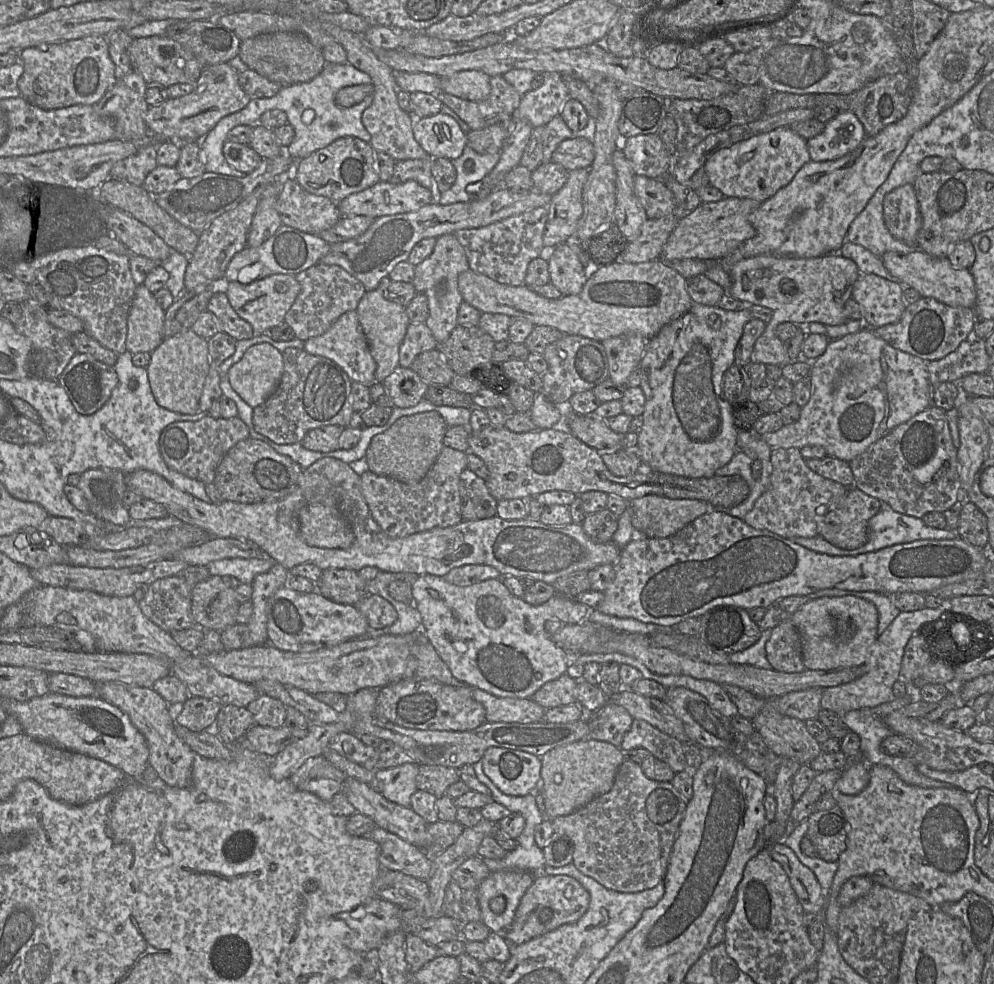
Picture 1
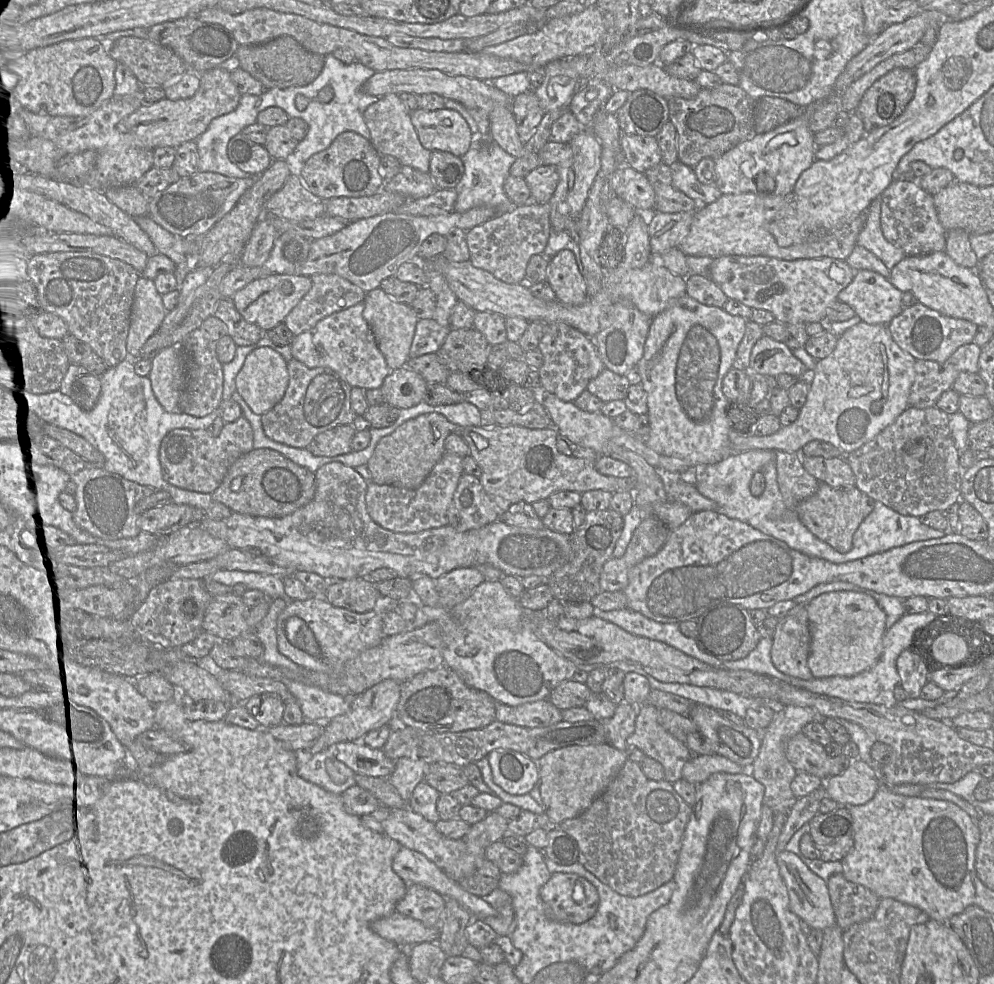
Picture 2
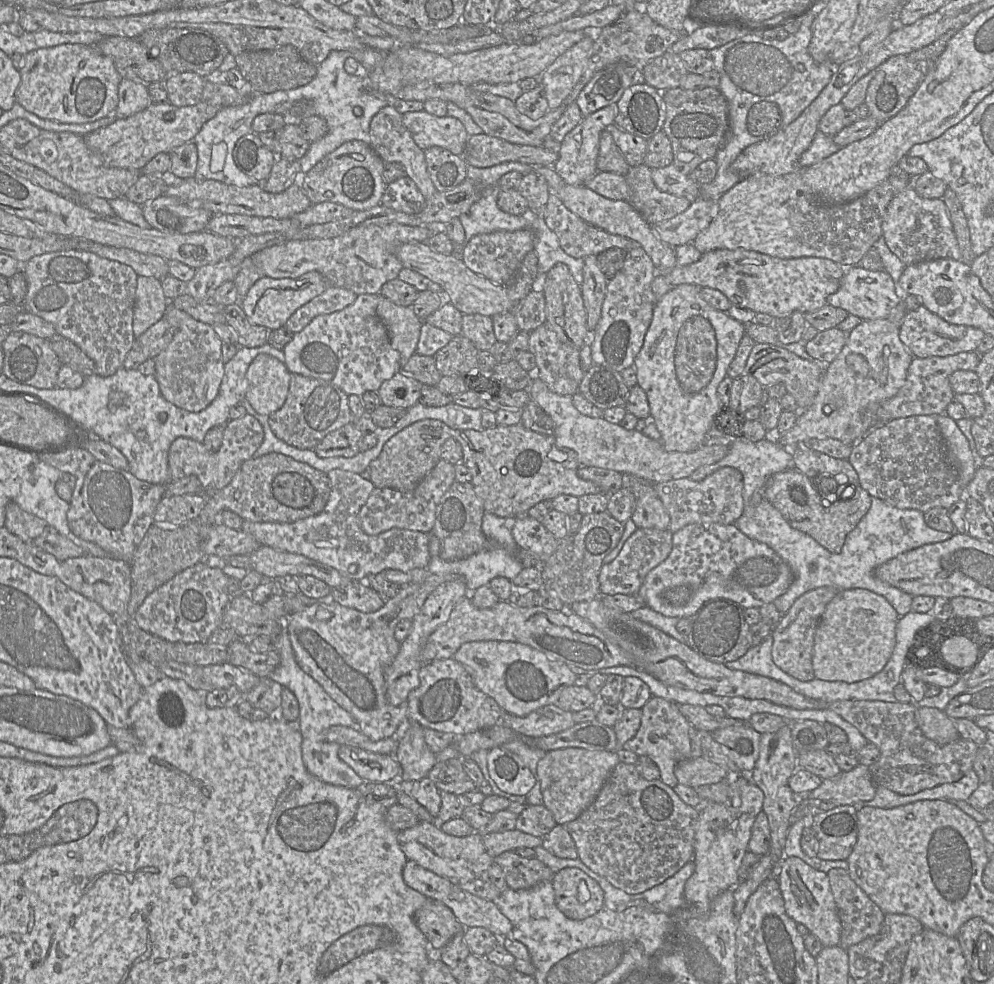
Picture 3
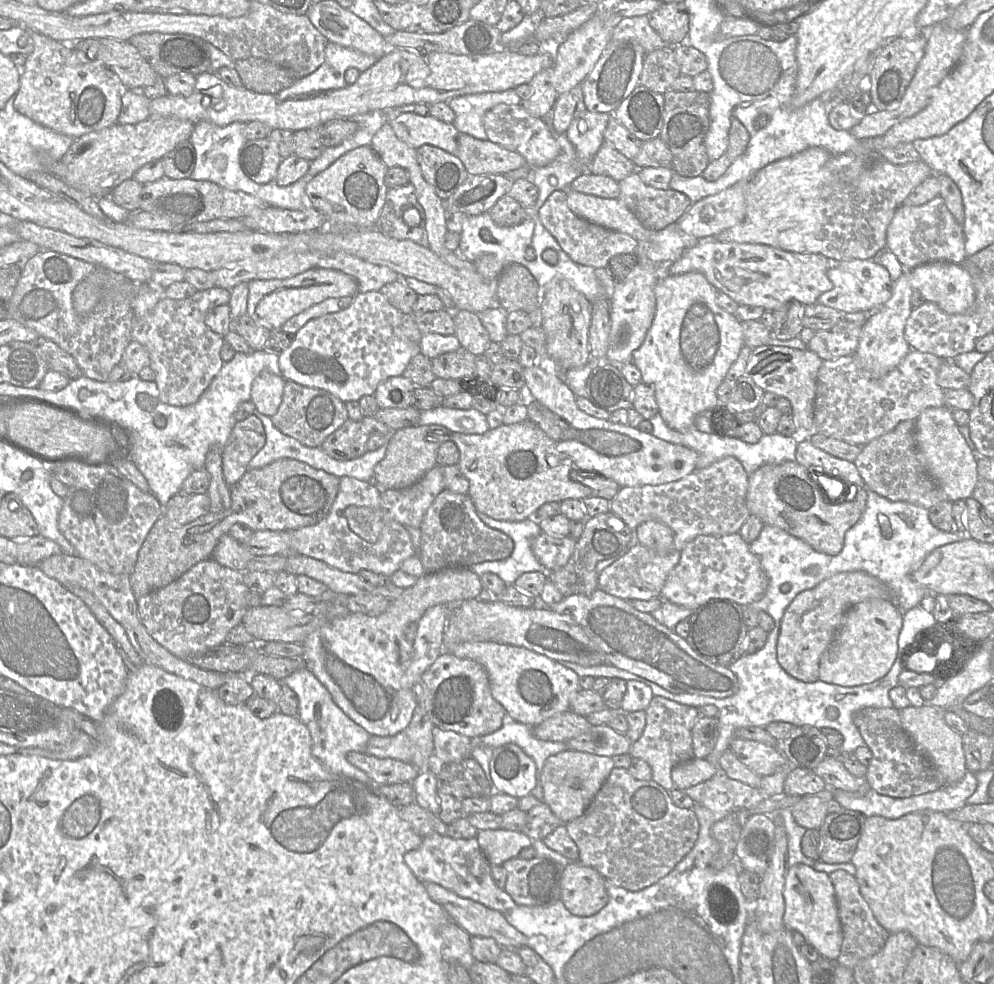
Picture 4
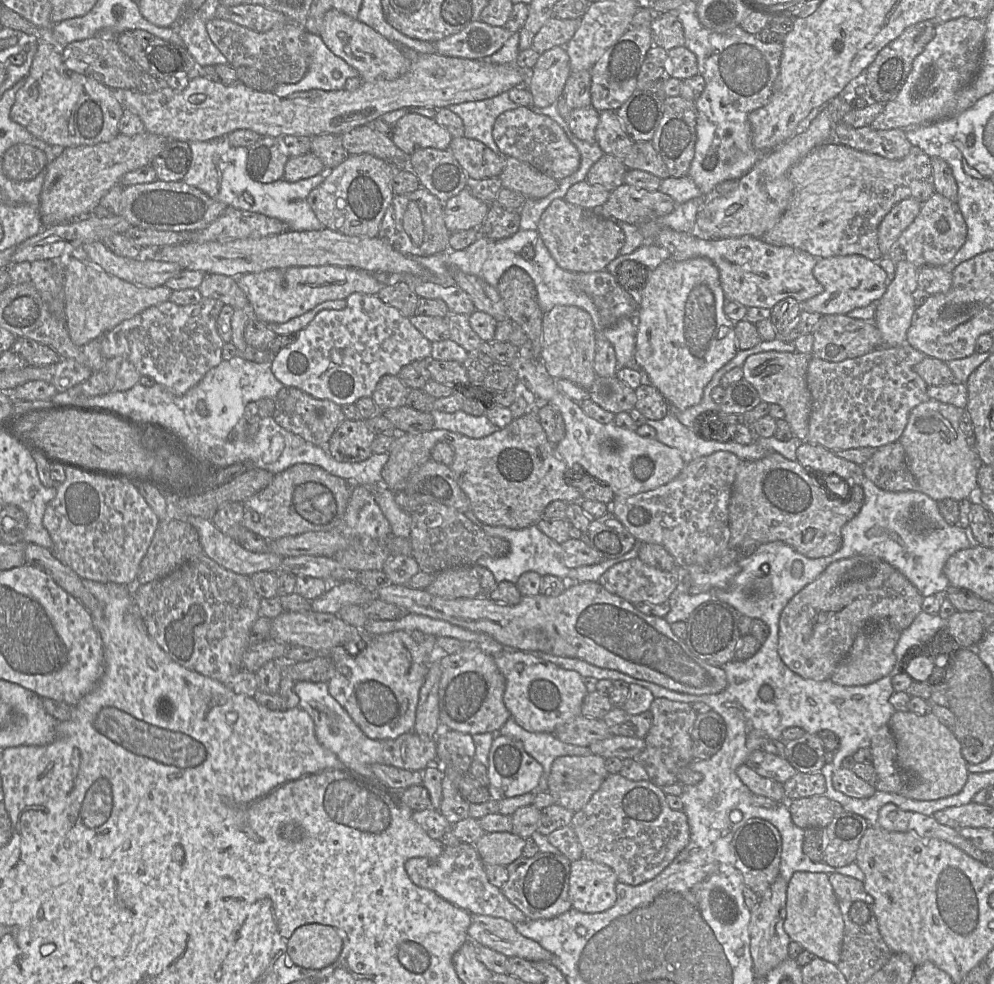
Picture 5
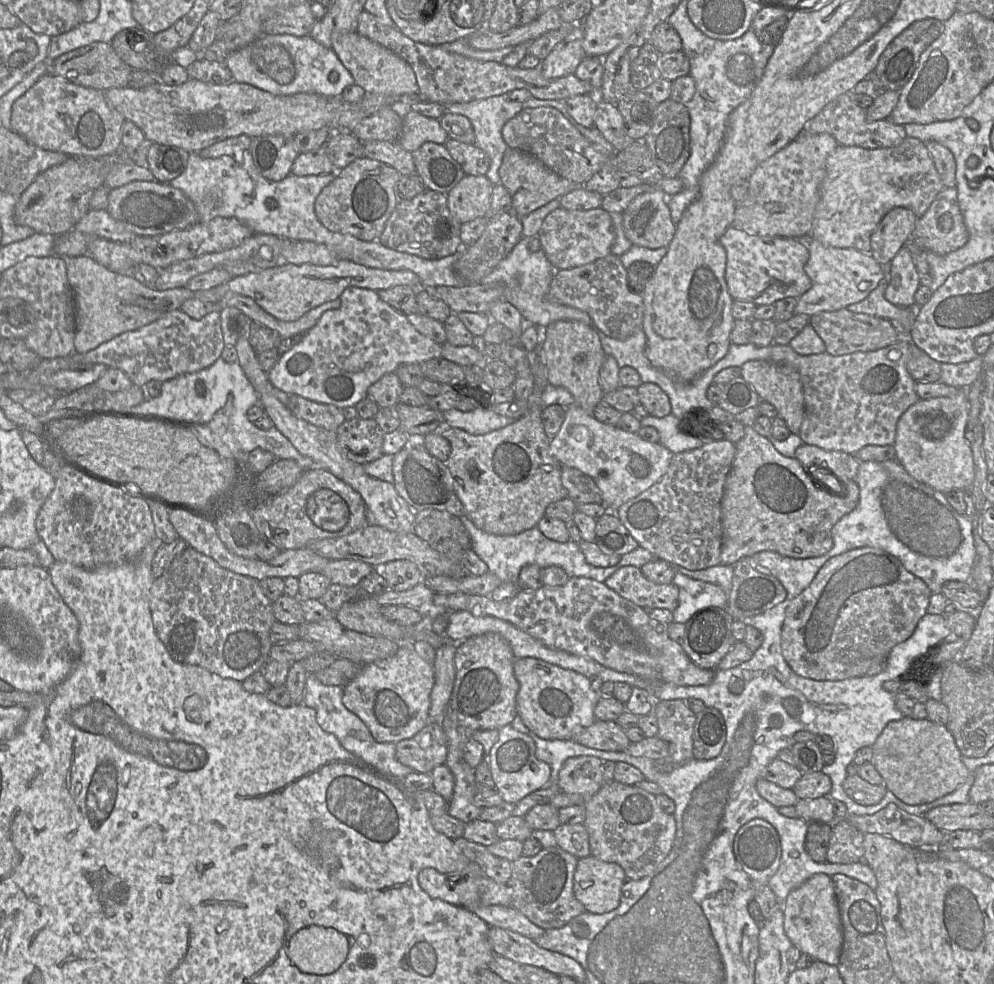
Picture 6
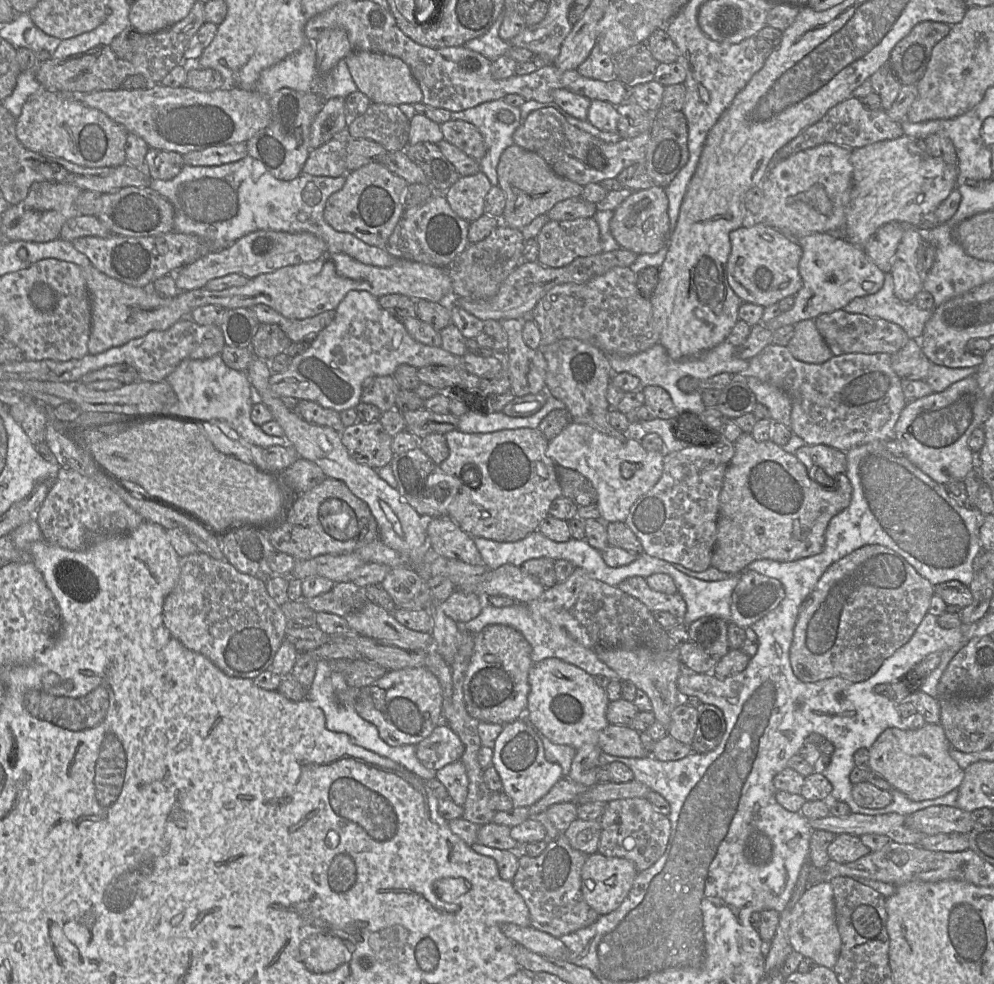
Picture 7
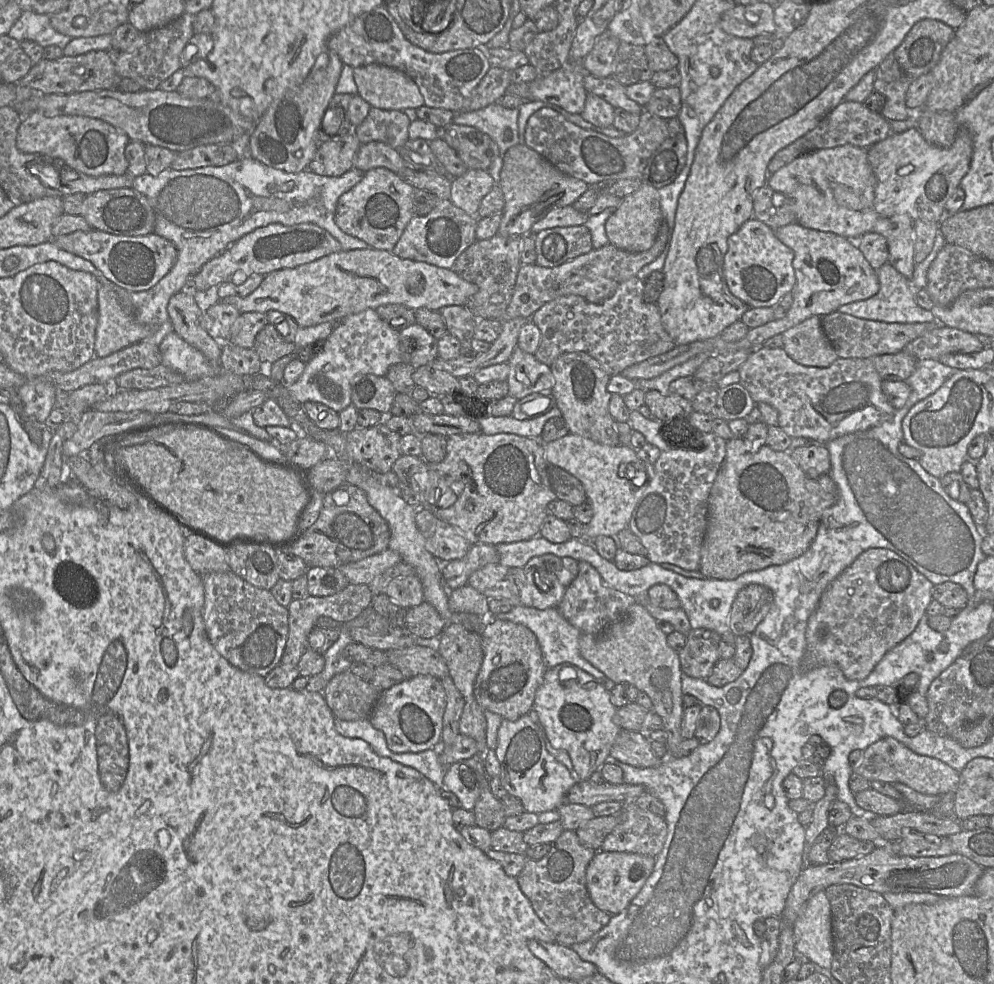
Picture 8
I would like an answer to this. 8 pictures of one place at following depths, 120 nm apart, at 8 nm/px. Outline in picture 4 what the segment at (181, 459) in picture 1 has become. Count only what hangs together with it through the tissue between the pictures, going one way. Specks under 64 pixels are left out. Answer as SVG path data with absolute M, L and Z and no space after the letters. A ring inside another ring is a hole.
M253 414L234 425L222 450L225 482L234 486L248 470L251 459L264 446L266 434L261 421Z

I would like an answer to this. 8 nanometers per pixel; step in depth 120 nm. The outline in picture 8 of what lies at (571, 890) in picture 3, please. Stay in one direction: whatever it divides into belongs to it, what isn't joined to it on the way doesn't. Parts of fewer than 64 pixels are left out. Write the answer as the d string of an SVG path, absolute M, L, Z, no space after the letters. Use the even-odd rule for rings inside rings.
M596 851L586 869L586 887L595 906L610 915L623 911L638 894L653 872L656 857L626 853Z

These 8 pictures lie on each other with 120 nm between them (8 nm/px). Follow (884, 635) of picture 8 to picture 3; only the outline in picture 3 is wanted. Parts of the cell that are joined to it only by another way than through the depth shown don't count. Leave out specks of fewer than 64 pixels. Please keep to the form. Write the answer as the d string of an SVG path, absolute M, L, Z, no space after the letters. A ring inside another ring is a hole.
M820 587L806 592L793 603L773 627L772 660L782 671L802 682L815 678L812 667L814 635L827 604L840 590L844 589Z

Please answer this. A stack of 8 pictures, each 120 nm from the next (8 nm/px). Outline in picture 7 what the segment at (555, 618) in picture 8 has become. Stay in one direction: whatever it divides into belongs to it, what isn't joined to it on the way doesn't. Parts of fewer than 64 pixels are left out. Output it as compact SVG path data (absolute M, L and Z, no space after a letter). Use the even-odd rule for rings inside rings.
M484 600L481 613L474 619L460 625L462 625L464 631L476 635L484 627L492 624L507 625L519 631L531 646L531 660L533 663L547 658L557 658L584 670L593 677L605 676L610 680L620 680L615 671L599 660L596 651L582 646L564 629L552 625L538 614L534 614L526 604L514 603L509 607L495 607Z

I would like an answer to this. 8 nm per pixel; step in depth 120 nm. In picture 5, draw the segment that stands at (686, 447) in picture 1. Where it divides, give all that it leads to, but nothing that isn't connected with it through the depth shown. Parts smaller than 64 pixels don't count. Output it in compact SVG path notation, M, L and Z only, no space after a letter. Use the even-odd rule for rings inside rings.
M669 258L649 272L647 282L639 292L635 361L671 409L683 411L699 404L713 375L735 357L738 351L735 323L724 312L725 302L719 271L708 258L685 261Z

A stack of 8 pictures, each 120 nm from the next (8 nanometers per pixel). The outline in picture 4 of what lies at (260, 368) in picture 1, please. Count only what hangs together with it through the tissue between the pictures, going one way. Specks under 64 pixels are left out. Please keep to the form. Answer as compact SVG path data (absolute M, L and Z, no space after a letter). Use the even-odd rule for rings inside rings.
M268 370L262 371L253 380L250 400L259 413L272 417L277 412L282 401L285 382L281 375Z

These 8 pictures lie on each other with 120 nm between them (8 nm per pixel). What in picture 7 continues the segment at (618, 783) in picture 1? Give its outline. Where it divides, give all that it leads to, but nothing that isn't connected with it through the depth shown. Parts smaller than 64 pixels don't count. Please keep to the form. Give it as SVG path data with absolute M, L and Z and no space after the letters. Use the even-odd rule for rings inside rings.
M635 797L610 801L605 804L599 821L601 837L597 853L630 860L638 872L651 867L667 848L671 833L669 817L658 812L645 798Z

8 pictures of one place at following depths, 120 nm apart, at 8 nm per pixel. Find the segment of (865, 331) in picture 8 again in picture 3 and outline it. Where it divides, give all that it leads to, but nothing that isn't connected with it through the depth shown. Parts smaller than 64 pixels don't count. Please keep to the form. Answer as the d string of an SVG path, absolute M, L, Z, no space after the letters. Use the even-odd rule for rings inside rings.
M836 327L818 332L812 340L806 342L804 348L809 356L825 367L839 355L846 340L847 333Z

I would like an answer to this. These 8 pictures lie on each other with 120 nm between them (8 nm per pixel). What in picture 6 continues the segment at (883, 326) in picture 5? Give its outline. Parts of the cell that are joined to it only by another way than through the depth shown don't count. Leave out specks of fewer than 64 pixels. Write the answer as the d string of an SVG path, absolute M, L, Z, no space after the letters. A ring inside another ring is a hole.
M902 247L888 265L890 282L885 291L885 298L899 307L915 306L914 296L921 284L908 247Z

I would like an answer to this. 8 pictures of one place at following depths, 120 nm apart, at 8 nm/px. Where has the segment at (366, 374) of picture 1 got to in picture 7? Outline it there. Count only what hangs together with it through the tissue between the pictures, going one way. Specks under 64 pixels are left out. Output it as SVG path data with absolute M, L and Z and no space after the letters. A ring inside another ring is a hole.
M352 290L339 303L333 321L317 334L310 348L303 354L292 358L289 367L284 372L272 373L270 388L283 400L313 401L324 408L341 412L355 408L361 402L361 388L367 378L393 376L397 367L402 364L417 369L430 365L447 366L460 372L464 368L463 356L453 355L441 346L434 347L418 342L410 336L403 321L379 305L378 298L368 291Z

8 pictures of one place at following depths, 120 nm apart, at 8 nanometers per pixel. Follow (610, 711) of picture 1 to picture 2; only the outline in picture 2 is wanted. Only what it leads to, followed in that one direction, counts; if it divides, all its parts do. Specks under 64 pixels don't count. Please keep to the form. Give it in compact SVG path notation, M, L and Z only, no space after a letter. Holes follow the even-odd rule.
M626 702L619 703L611 718L600 720L606 734L606 743L625 751L626 740L635 730L637 708Z

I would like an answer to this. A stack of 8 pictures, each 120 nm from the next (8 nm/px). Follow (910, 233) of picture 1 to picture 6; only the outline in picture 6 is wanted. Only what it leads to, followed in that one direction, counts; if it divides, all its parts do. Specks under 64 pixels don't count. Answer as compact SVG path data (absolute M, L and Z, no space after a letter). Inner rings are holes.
M955 187L943 189L925 214L916 219L911 240L922 250L938 255L946 255L967 243L968 230Z

